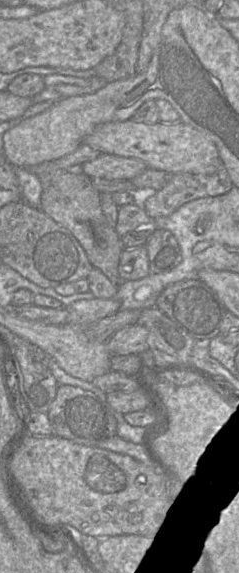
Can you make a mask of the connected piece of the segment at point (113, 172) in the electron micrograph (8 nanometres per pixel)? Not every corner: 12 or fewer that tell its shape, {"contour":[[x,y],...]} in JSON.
{"contour":[[100,154],[82,164],[90,178],[131,180],[145,172],[142,160]]}

